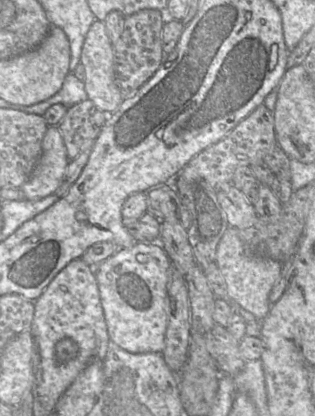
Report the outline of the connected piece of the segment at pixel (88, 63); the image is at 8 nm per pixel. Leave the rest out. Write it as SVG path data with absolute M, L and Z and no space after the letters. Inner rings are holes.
M95 19L82 45L80 62L85 69L88 99L106 114L115 112L125 95L115 80L113 45L103 21Z

